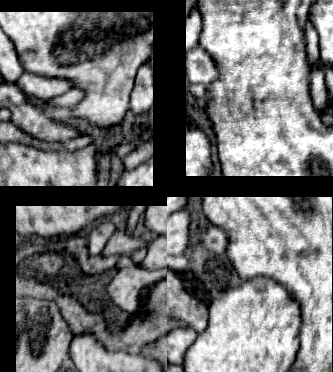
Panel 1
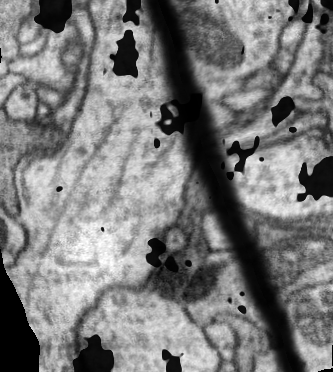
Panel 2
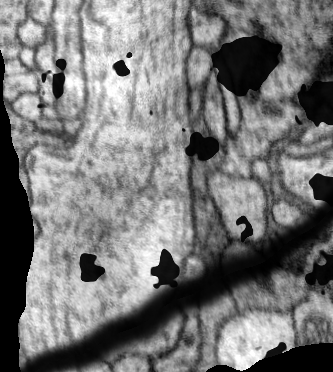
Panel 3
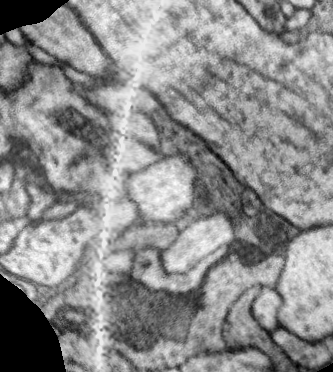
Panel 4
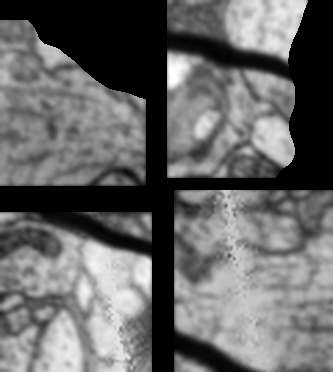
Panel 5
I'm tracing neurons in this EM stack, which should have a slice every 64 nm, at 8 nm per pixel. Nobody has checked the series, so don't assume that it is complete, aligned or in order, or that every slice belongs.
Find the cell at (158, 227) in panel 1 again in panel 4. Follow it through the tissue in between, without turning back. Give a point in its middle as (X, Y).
(163, 188)

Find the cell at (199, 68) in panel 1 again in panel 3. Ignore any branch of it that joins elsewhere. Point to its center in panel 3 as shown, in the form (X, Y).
(199, 66)

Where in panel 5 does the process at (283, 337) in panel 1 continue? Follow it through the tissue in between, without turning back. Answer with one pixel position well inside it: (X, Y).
(270, 21)

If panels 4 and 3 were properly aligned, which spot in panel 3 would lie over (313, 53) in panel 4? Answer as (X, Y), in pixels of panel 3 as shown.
(50, 159)

